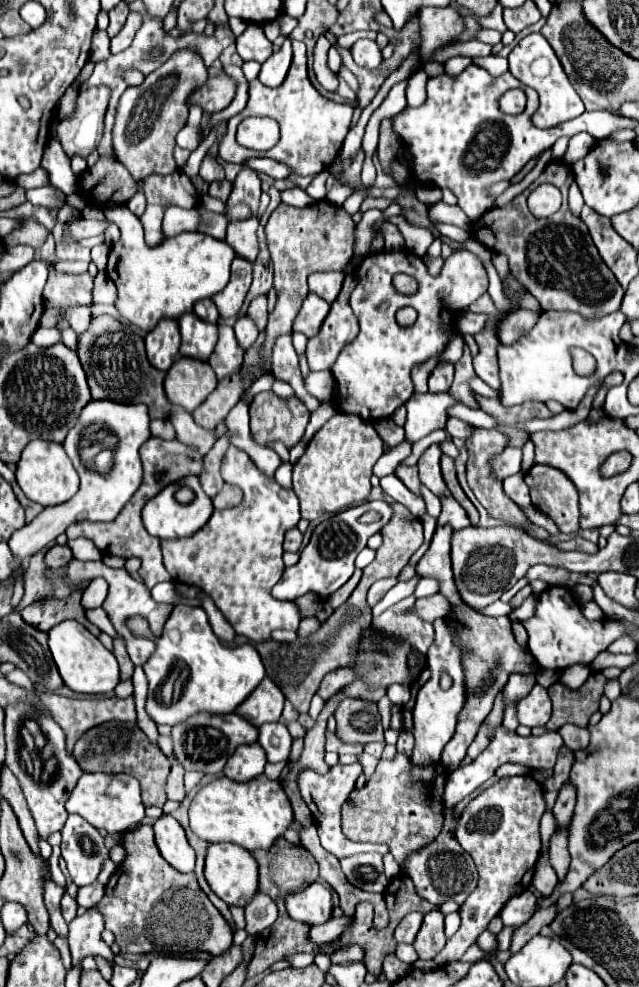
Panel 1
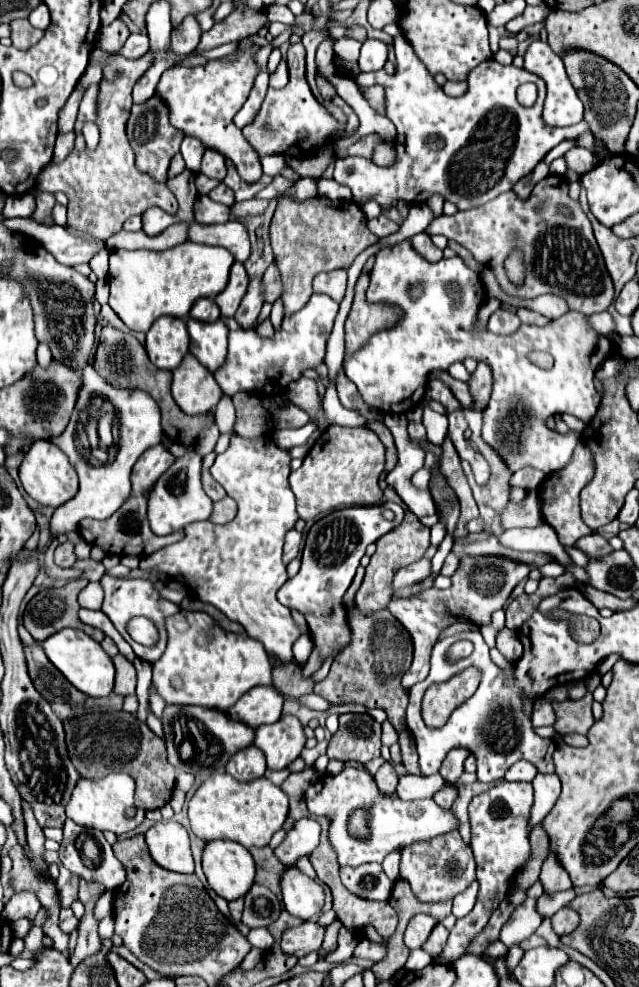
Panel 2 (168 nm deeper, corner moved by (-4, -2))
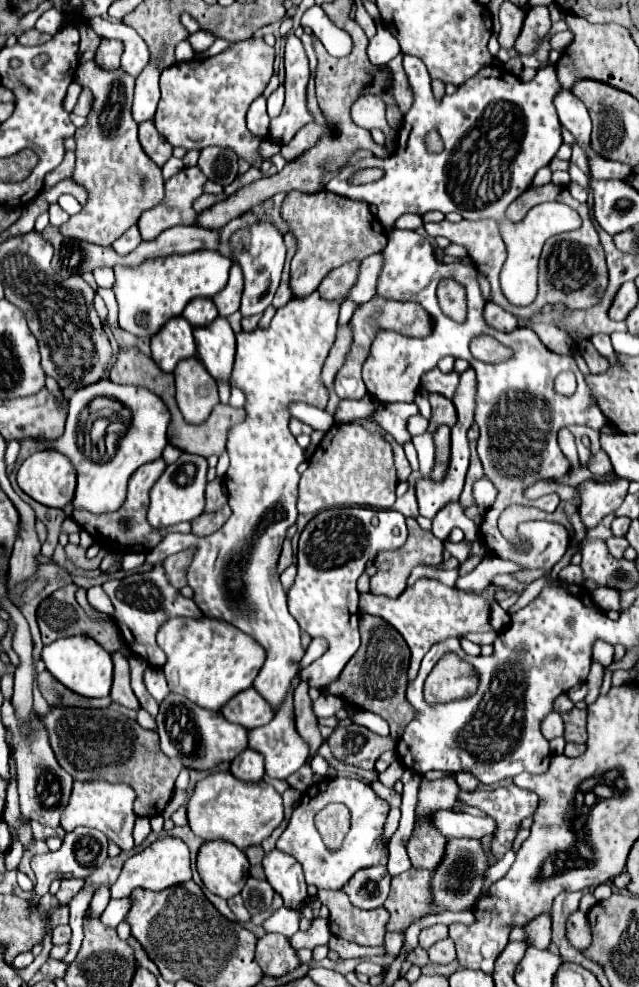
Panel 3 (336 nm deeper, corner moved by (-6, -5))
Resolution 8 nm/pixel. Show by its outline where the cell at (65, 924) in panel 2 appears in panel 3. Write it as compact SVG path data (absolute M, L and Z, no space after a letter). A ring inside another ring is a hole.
M64 924L64 926L56 926L54 928L54 934L52 934L52 940L54 940L54 944L66 944L66 942L70 942L70 926L68 924Z

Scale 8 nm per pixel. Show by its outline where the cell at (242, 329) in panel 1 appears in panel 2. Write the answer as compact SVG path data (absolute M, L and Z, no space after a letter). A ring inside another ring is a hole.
M250 277L248 291L246 291L236 315L234 315L234 319L238 321L238 325L242 329L254 327L258 313L262 309L262 303L264 303L264 281L262 281L262 277Z

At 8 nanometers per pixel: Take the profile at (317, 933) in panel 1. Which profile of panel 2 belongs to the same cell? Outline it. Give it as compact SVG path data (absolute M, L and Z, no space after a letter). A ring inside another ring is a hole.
M304 921L302 925L290 927L282 933L280 949L284 955L294 955L296 959L300 959L300 957L320 949L324 931L326 931L326 927L320 927L314 921Z

